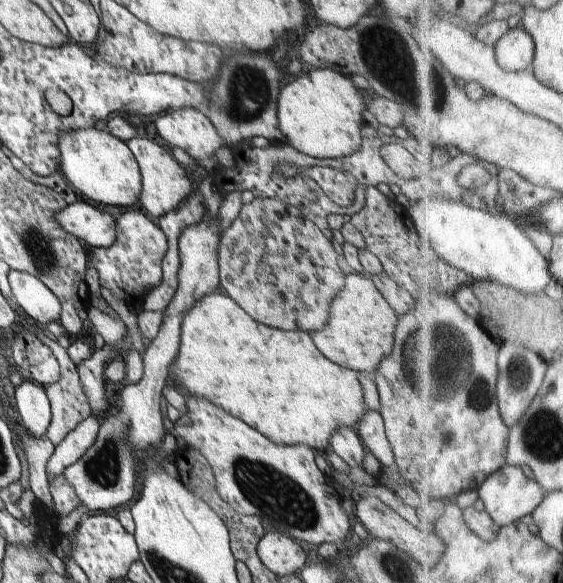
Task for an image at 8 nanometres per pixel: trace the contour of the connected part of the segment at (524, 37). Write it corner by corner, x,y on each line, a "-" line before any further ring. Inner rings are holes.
513,27
497,45
497,54
502,67
511,72
532,68
537,56
536,38
526,29

